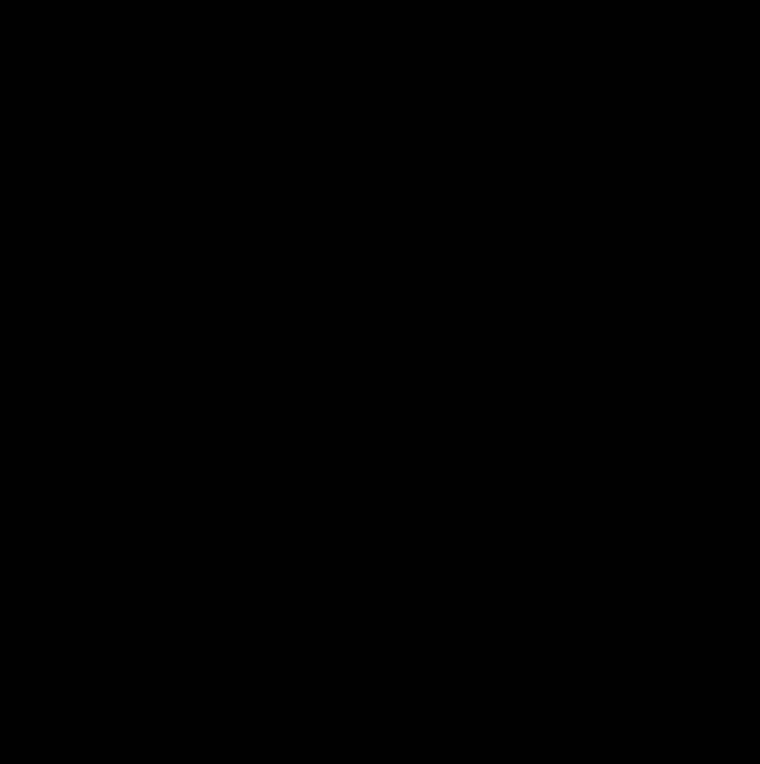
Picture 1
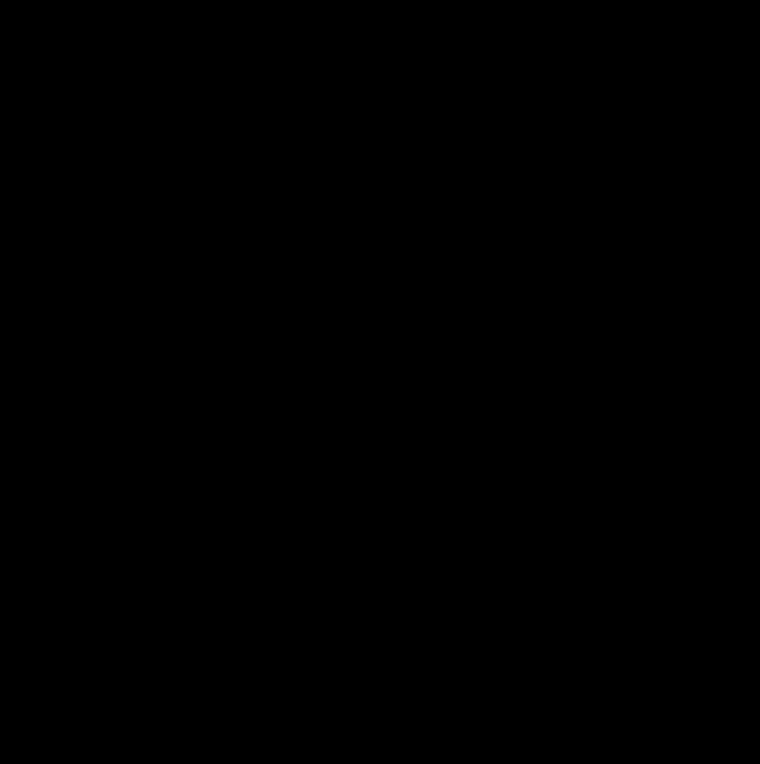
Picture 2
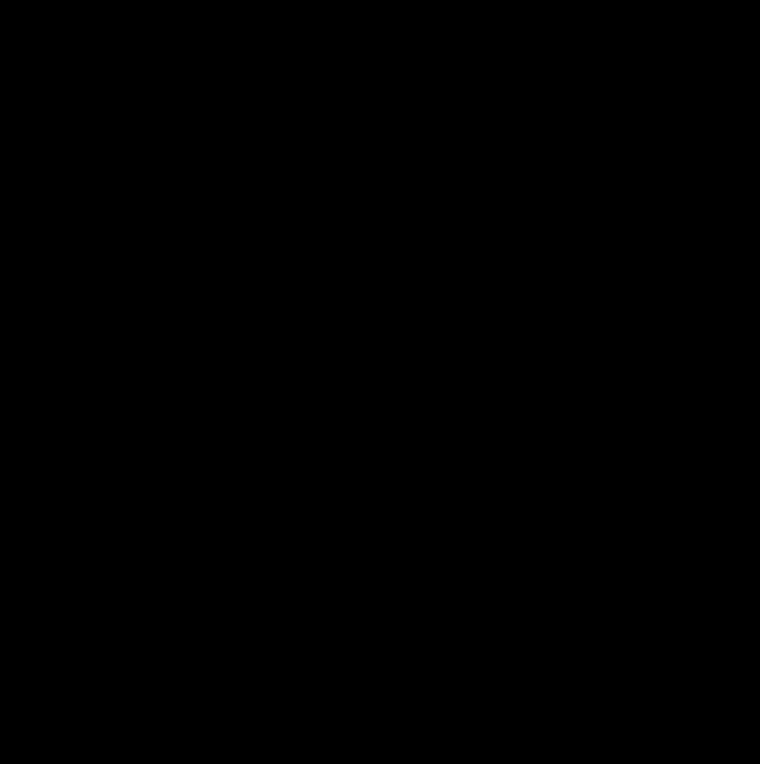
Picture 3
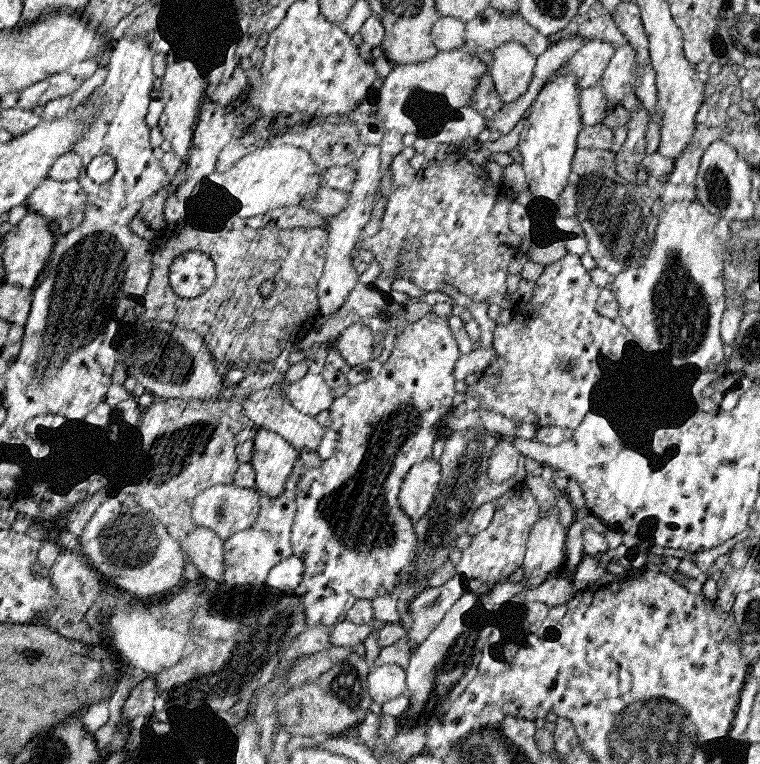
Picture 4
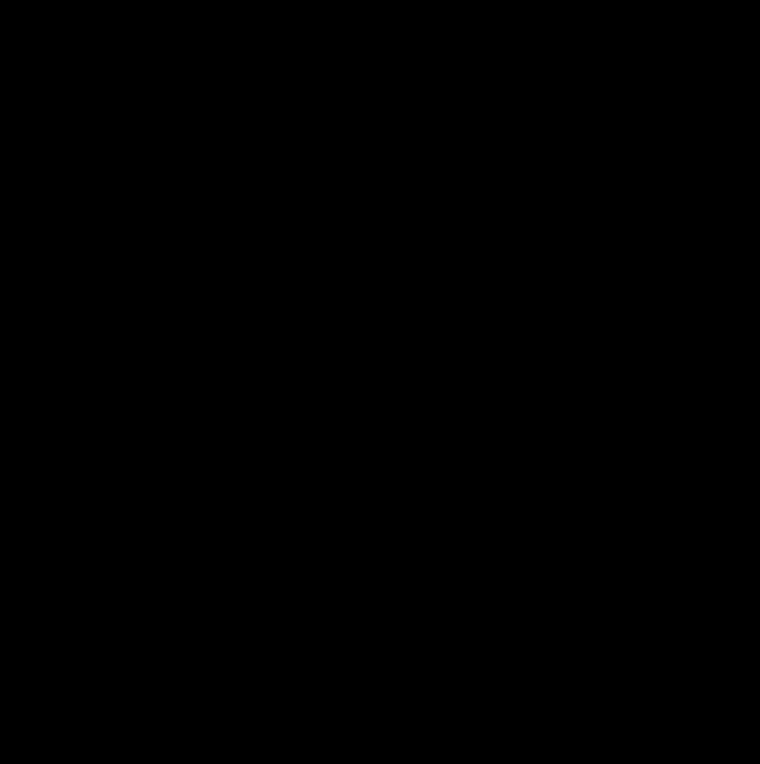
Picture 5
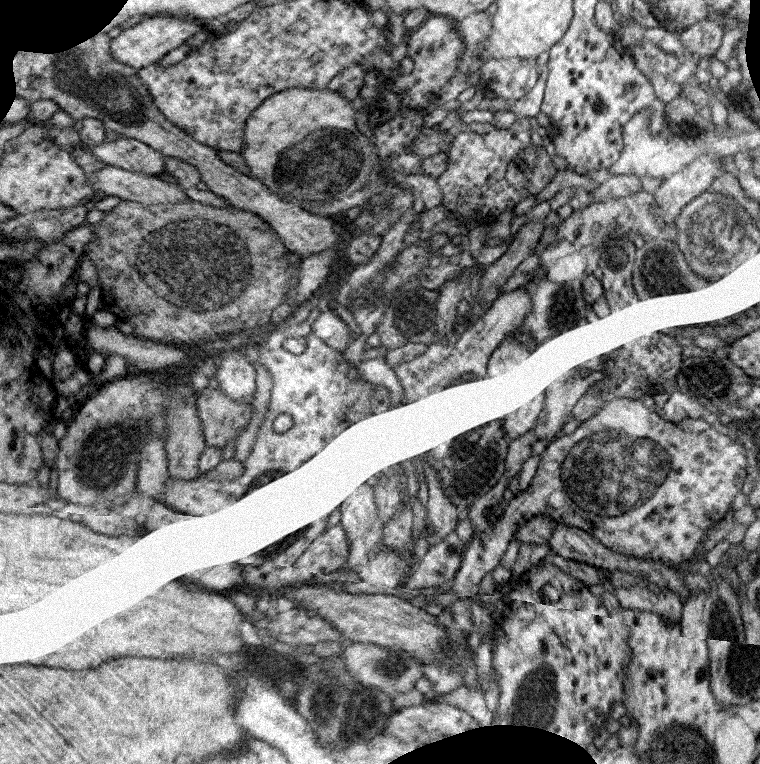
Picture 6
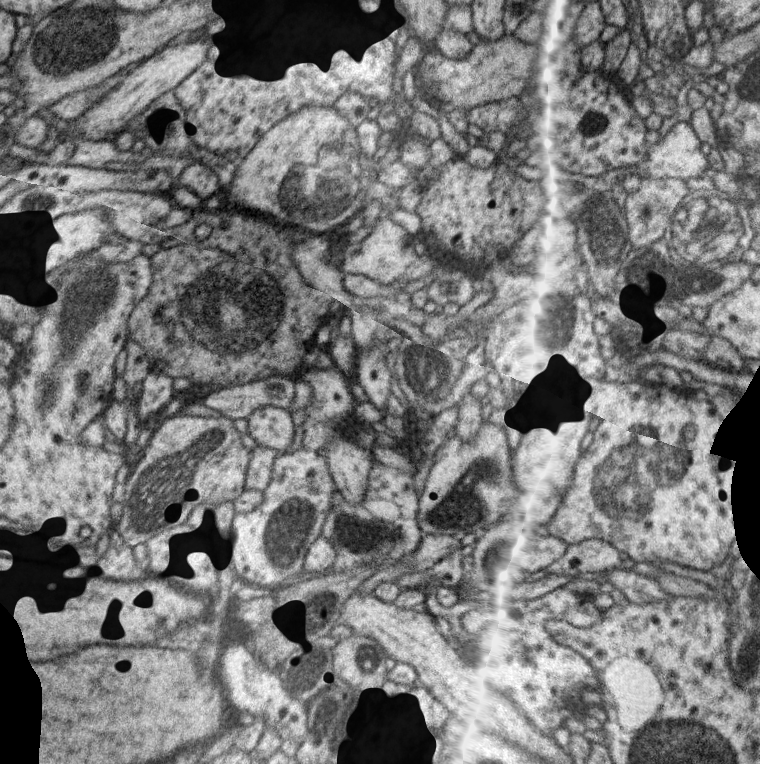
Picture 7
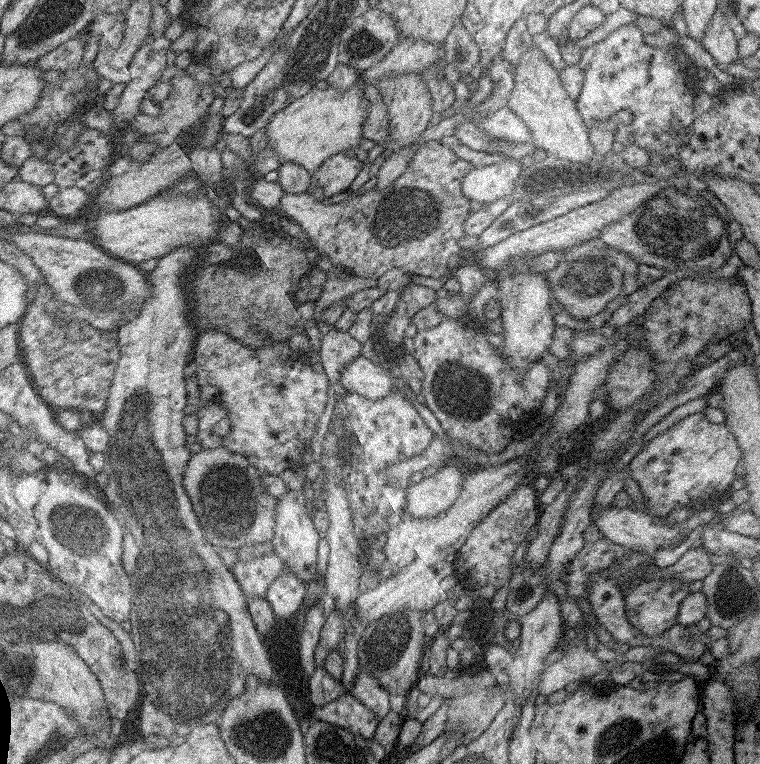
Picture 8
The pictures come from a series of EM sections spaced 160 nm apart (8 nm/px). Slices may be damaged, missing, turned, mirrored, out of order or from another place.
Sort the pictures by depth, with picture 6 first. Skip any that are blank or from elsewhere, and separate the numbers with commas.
6, 7, 4, 8

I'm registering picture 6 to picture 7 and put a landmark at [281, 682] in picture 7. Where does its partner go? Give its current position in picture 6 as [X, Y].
[267, 693]

